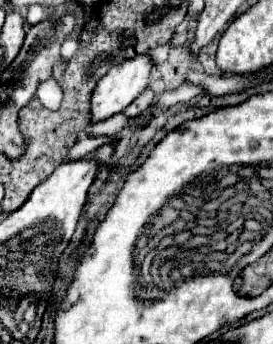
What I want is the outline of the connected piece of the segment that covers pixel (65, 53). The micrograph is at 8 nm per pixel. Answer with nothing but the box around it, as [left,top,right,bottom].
[61,38,79,60]

